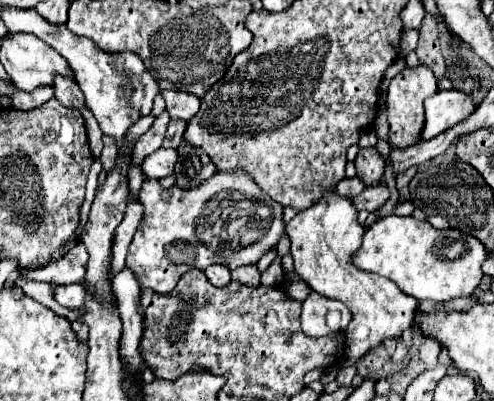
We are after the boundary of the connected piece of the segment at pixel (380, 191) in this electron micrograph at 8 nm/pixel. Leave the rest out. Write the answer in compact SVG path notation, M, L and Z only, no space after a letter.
M379 184L379 186L369 186L369 188L365 188L365 190L361 192L361 196L351 198L351 202L353 202L353 206L355 206L357 210L367 210L367 212L381 208L387 200L389 200L389 188L383 186L383 184Z

